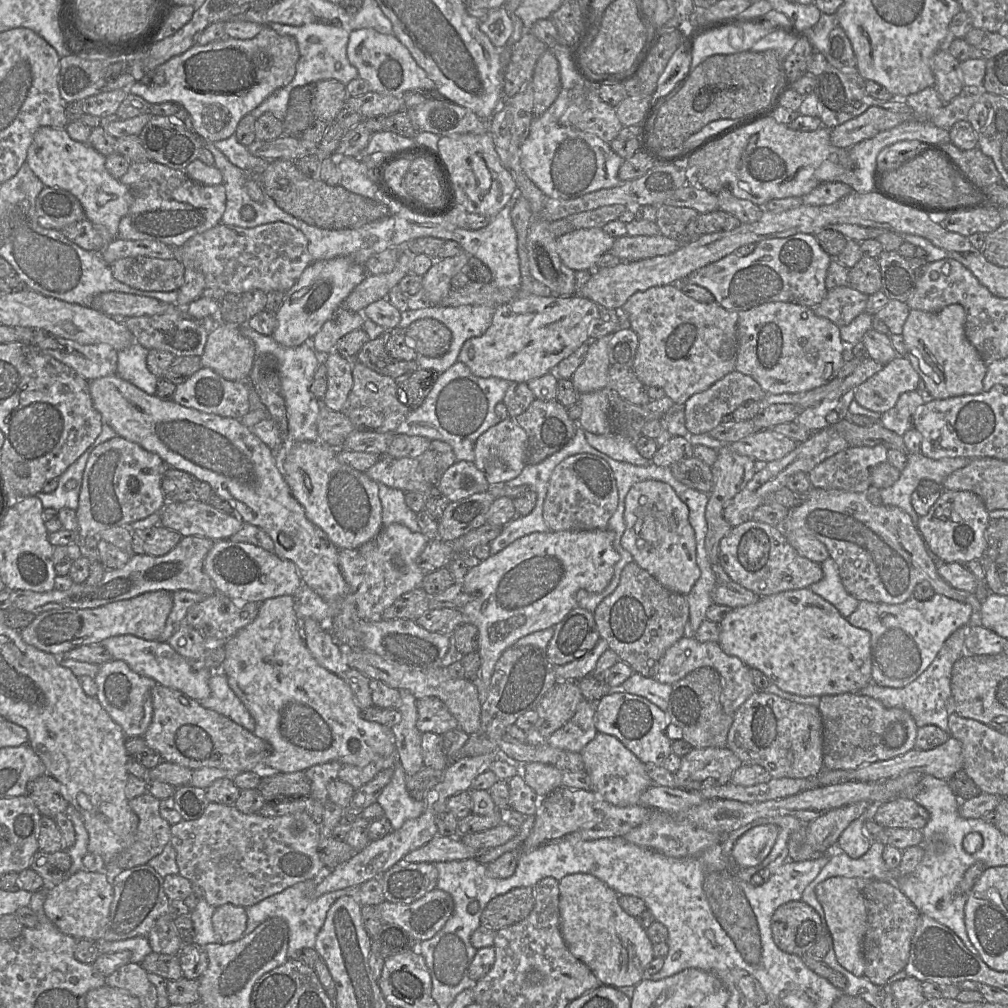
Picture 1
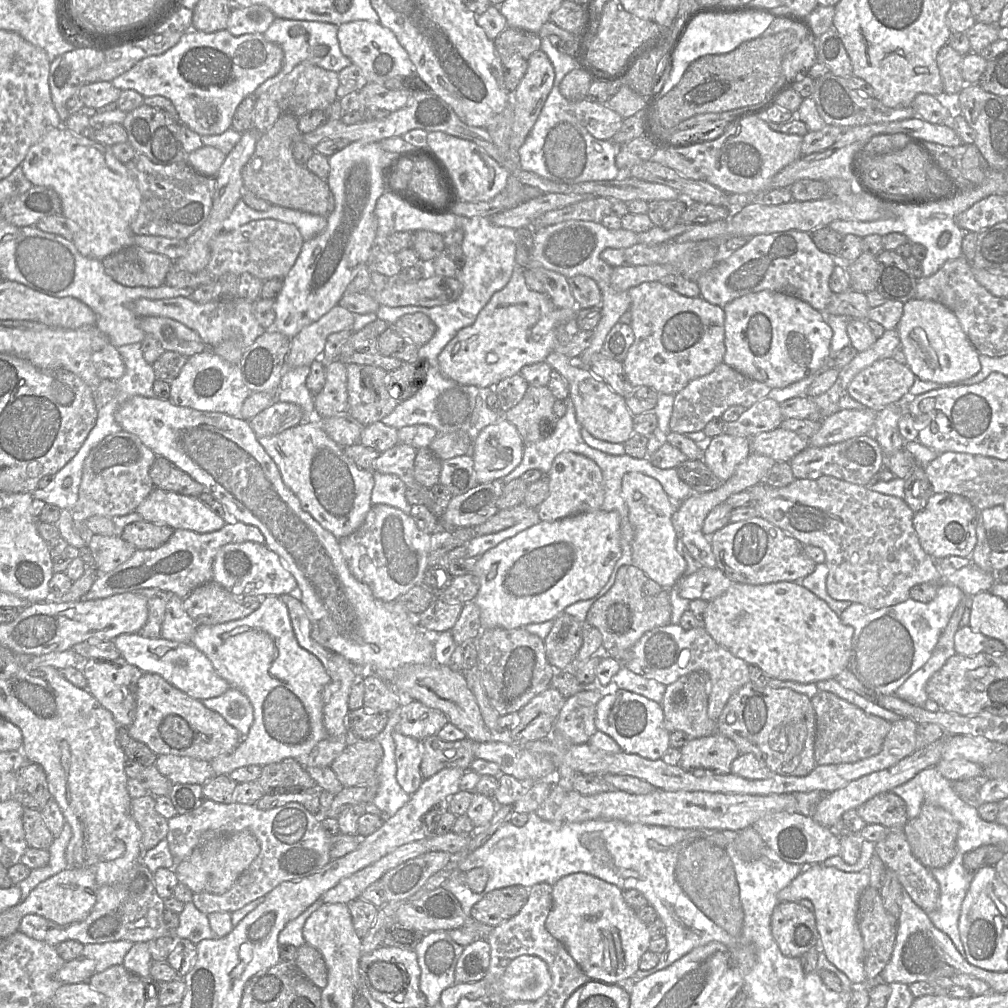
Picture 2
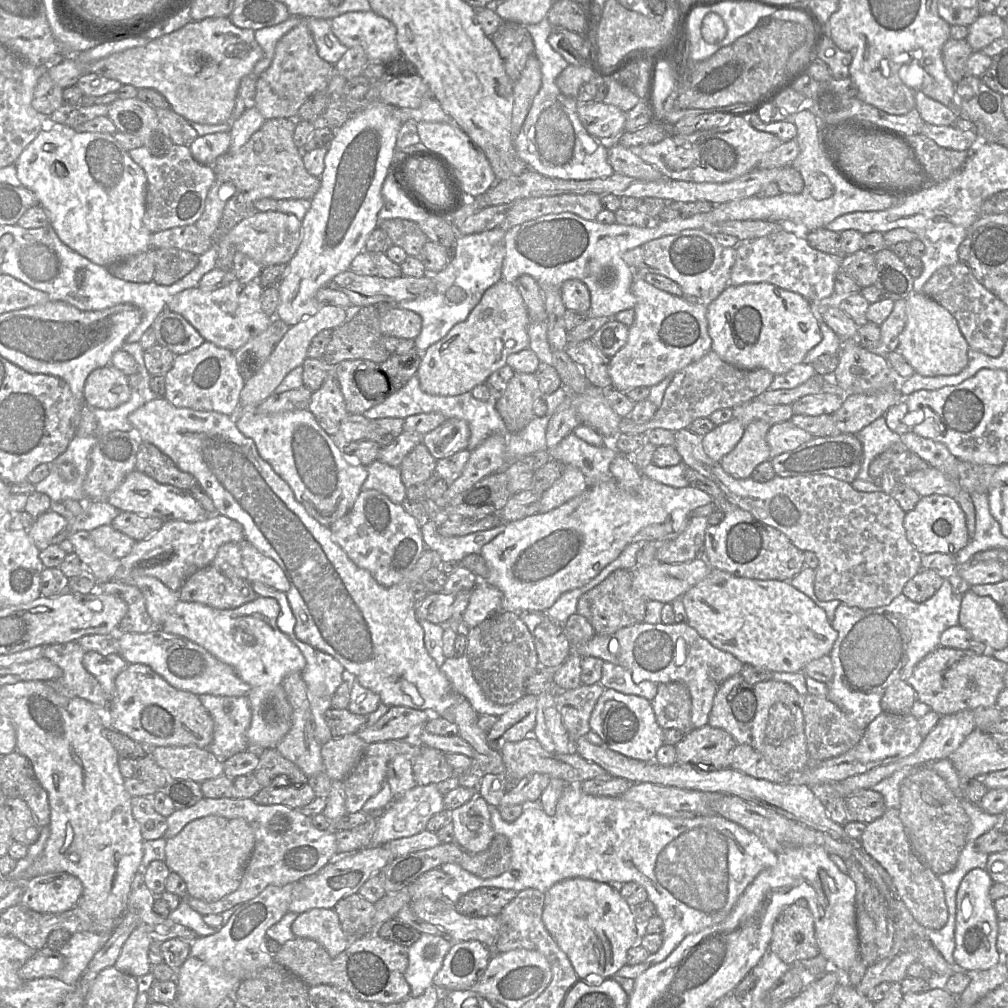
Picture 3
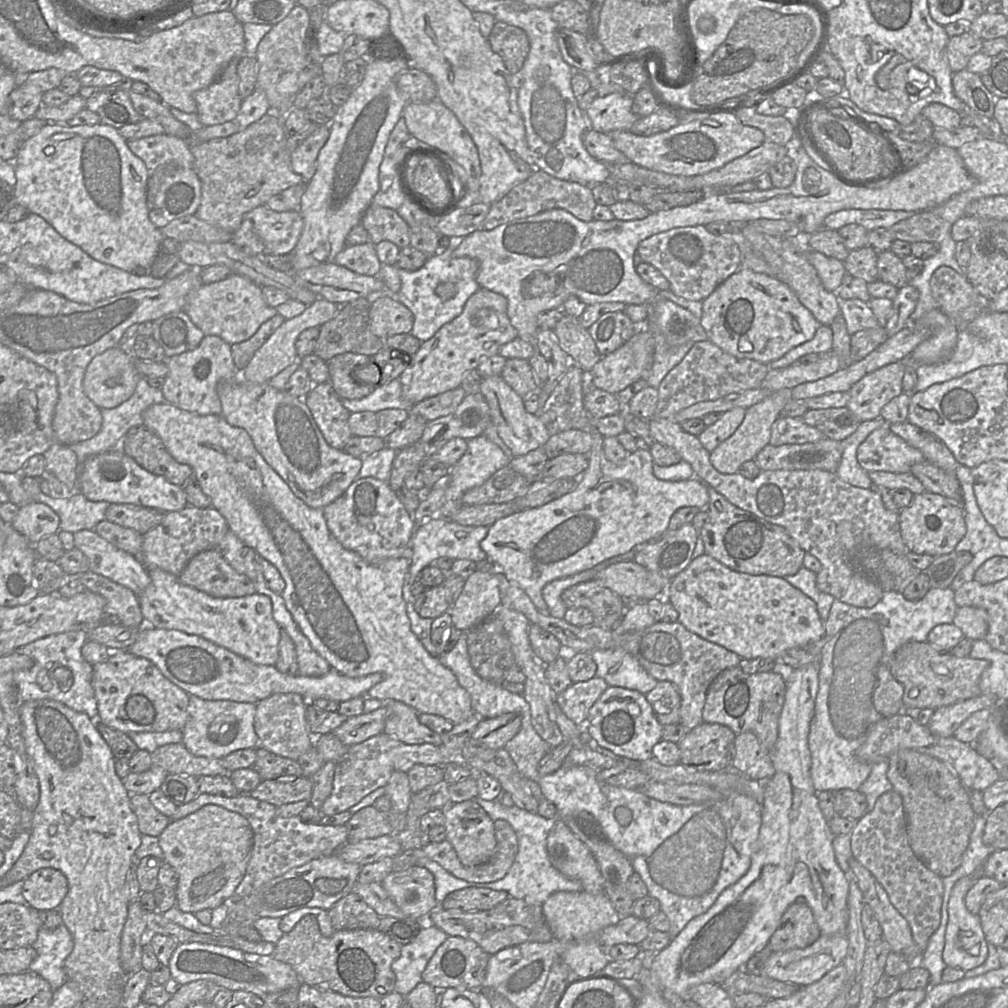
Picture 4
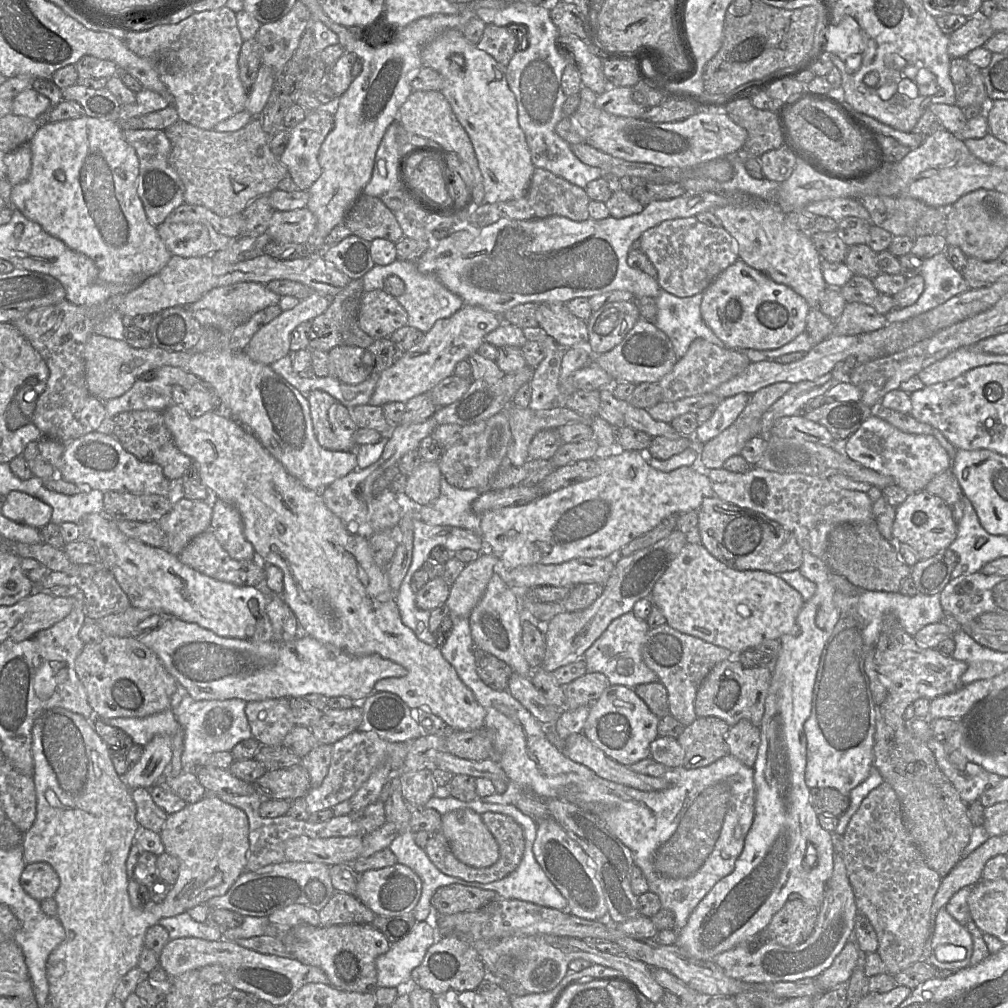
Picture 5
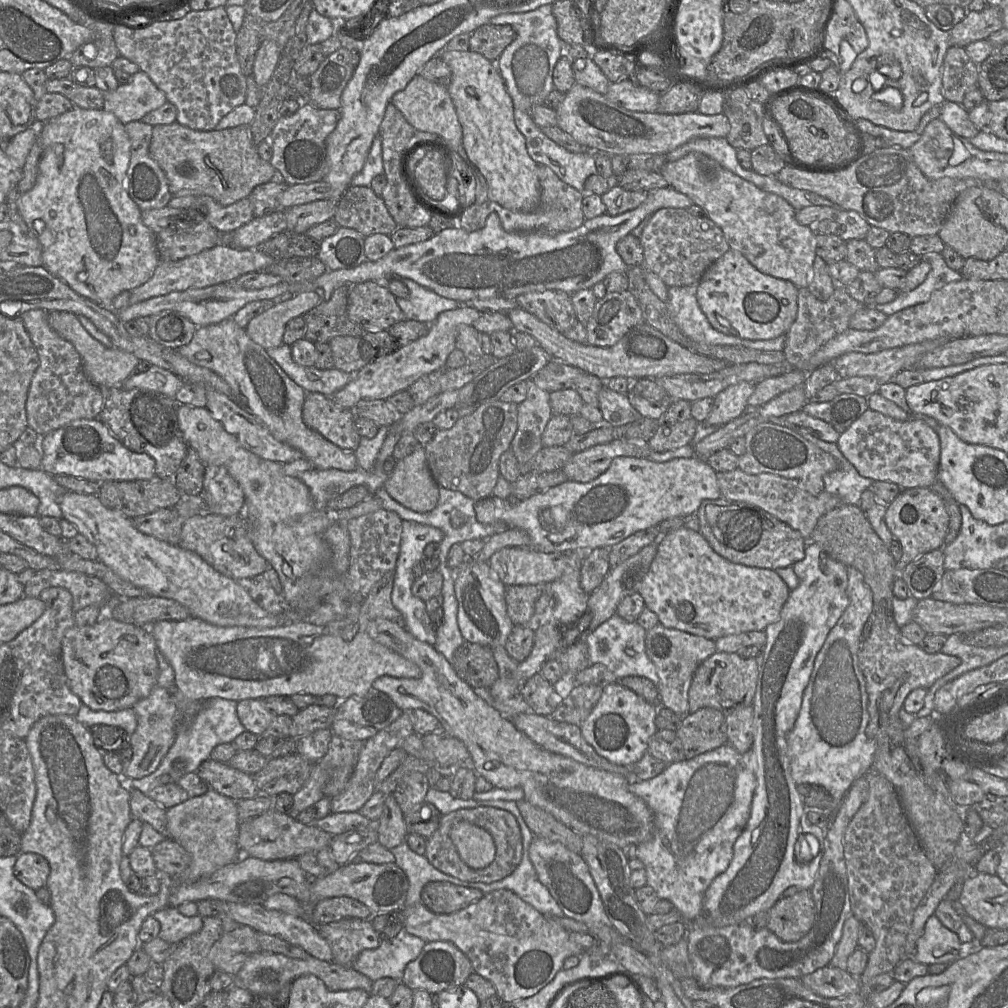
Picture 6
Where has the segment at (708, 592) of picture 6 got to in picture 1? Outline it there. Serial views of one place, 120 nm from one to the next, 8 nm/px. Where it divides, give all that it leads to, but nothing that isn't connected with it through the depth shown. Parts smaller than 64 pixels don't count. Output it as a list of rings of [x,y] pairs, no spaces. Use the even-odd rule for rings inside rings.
[[[809,588],[787,590],[760,597],[754,603],[732,610],[719,623],[719,646],[748,667],[762,671],[781,690],[799,696],[859,693],[871,683],[870,633],[851,625],[827,600]]]

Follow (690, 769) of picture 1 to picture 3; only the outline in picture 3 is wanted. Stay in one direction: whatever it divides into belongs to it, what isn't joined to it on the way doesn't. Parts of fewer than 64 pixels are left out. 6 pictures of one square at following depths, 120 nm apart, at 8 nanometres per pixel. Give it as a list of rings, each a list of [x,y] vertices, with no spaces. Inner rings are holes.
[[[709,724],[694,728],[676,747],[676,764],[701,772],[729,768],[736,740],[727,731]]]

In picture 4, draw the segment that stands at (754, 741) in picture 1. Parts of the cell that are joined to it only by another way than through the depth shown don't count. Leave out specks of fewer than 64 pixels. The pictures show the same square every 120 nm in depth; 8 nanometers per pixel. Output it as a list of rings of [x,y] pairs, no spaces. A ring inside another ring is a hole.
[[[740,666],[727,668],[708,688],[702,718],[704,722],[729,727],[735,735],[752,732],[770,751],[778,738],[779,718],[785,695],[786,681],[780,674],[773,671],[748,674]]]

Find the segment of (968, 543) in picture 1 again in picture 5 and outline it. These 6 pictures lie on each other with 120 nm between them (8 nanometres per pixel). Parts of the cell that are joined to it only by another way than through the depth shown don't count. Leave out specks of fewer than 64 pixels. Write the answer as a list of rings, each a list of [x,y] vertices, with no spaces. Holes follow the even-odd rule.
[[[925,490],[909,494],[905,501],[896,507],[892,534],[895,541],[911,548],[918,559],[931,558],[949,548],[955,540],[958,524],[954,521],[951,509],[944,501]]]

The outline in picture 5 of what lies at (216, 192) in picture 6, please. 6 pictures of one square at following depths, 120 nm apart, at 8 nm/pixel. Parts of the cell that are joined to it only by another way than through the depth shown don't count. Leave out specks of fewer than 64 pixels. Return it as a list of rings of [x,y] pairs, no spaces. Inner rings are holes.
[[[253,118],[243,128],[234,132],[205,130],[178,120],[164,130],[171,143],[169,163],[184,184],[184,202],[201,205],[219,216],[227,217],[242,213],[255,198],[269,195],[278,183],[289,175],[287,168],[270,149],[270,137],[262,129],[259,118]]]

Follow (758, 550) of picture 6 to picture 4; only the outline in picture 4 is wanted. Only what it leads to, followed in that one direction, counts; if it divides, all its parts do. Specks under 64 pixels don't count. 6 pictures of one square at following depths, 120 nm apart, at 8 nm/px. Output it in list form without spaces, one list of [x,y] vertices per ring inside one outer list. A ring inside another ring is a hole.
[[[708,486],[708,518],[700,529],[705,553],[737,572],[786,577],[803,566],[805,551],[787,530],[729,502]]]

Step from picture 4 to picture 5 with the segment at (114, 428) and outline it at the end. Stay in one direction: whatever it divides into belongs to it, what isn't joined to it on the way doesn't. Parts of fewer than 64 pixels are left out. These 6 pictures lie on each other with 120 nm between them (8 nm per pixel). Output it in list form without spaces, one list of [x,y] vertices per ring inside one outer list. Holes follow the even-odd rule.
[[[157,376],[150,381],[138,379],[123,395],[104,403],[105,418],[97,429],[103,434],[112,435],[114,417],[132,410],[163,411],[172,402],[172,386],[165,384]]]

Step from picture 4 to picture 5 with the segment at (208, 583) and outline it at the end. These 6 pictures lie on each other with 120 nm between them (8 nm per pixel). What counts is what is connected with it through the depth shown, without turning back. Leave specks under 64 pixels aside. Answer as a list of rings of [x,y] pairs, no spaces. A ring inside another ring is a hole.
[[[211,529],[196,536],[182,550],[179,559],[204,575],[237,586],[261,587],[265,582],[264,564],[257,557],[251,560],[232,558]]]

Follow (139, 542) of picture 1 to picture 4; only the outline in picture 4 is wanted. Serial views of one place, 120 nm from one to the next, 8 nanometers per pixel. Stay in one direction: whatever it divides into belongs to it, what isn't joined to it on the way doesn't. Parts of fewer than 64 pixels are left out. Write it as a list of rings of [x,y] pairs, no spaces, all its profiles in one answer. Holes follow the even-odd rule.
[[[112,503],[106,509],[106,519],[144,535],[162,522],[165,512],[140,505]]]

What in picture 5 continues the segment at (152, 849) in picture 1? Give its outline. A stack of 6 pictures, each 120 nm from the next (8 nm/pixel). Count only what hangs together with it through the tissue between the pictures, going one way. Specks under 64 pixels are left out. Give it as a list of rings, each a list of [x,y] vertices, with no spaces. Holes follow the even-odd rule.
[[[144,787],[131,789],[131,796],[136,805],[136,820],[140,829],[149,829],[160,833],[168,814],[157,806],[150,790]]]

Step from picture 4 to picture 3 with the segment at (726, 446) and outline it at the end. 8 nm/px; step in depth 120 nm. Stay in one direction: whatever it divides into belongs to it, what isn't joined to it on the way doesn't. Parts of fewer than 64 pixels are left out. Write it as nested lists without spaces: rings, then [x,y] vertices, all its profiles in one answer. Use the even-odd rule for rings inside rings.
[[[758,420],[748,424],[735,448],[721,460],[721,467],[736,478],[751,478],[754,469],[771,458],[766,436],[771,425]]]

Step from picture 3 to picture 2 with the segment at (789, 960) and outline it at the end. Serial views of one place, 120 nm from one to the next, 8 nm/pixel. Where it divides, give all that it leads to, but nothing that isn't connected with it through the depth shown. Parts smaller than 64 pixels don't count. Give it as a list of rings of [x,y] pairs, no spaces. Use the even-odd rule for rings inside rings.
[[[798,902],[776,905],[771,930],[781,953],[788,957],[800,957],[819,942],[814,912]]]

